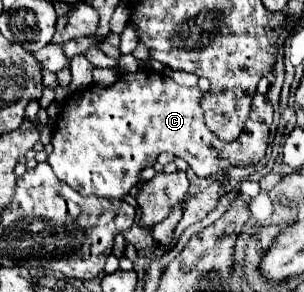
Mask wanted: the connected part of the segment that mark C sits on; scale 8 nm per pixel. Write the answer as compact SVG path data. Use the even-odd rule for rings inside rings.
M123 73L111 87L93 85L81 93L73 93L57 119L53 133L53 153L49 155L49 165L53 167L57 179L65 181L71 189L81 195L95 195L105 199L123 199L129 189L139 181L139 175L145 167L151 167L159 153L169 151L175 157L181 157L189 163L197 177L211 177L229 167L247 167L255 165L265 157L269 141L269 127L273 121L273 107L267 97L255 95L251 102L249 127L233 143L223 143L213 133L209 133L203 123L201 113L203 93L197 87L181 87L171 77L161 73Z

